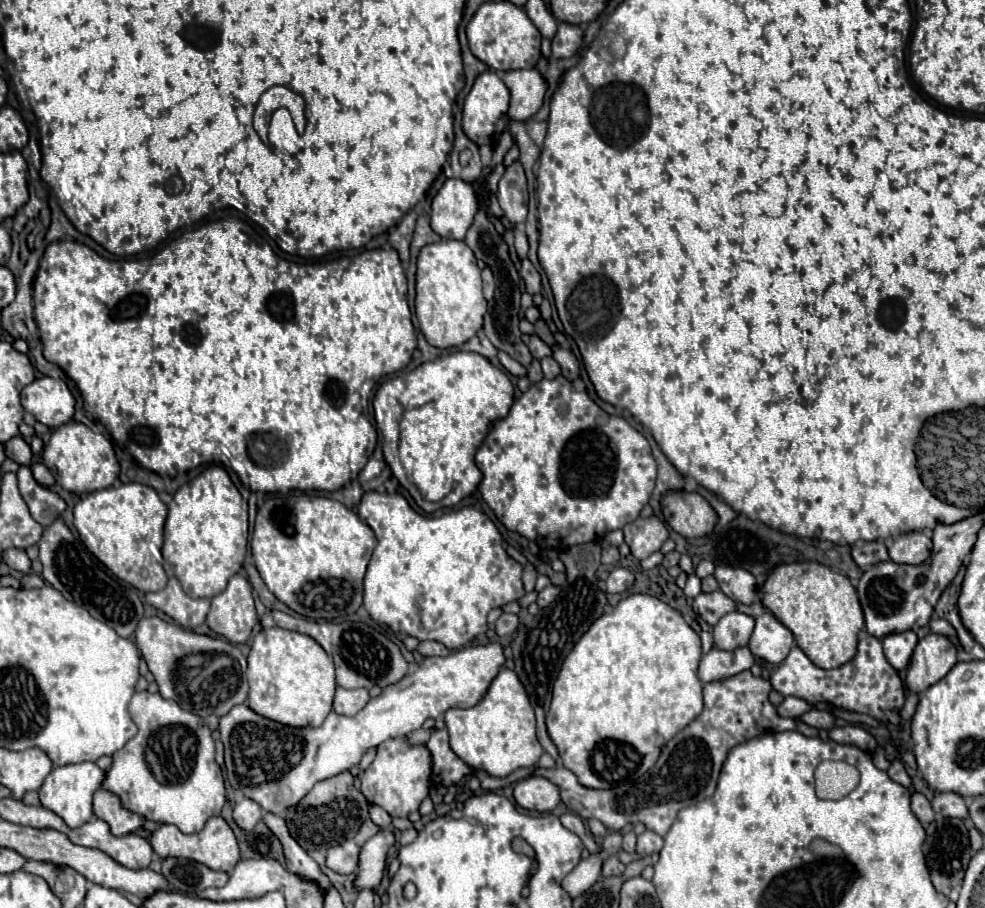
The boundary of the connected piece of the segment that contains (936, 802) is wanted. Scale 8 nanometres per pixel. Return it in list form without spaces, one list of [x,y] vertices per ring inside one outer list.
[[[936,793],[932,799],[932,809],[942,817],[958,817],[958,819],[968,817],[964,799],[956,793]]]

